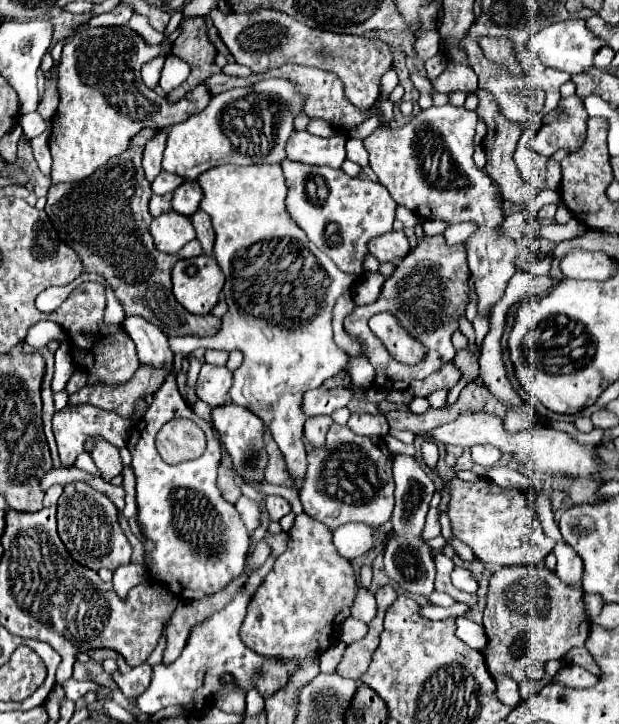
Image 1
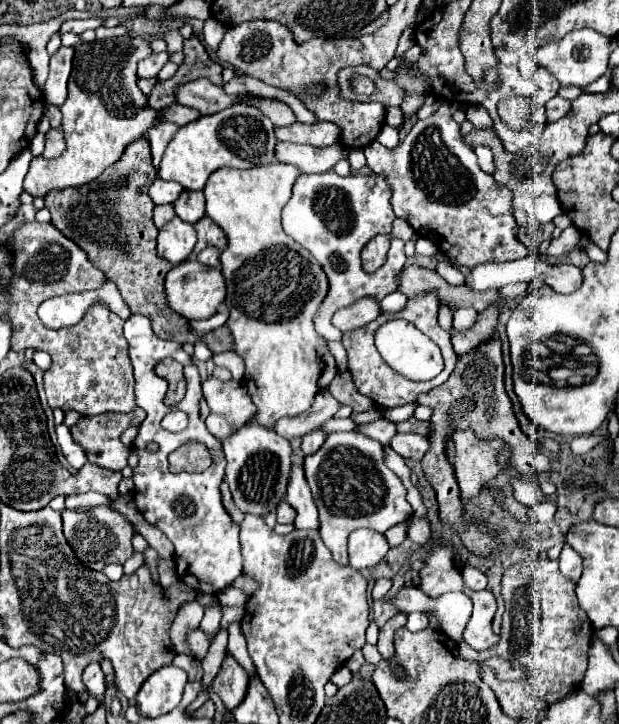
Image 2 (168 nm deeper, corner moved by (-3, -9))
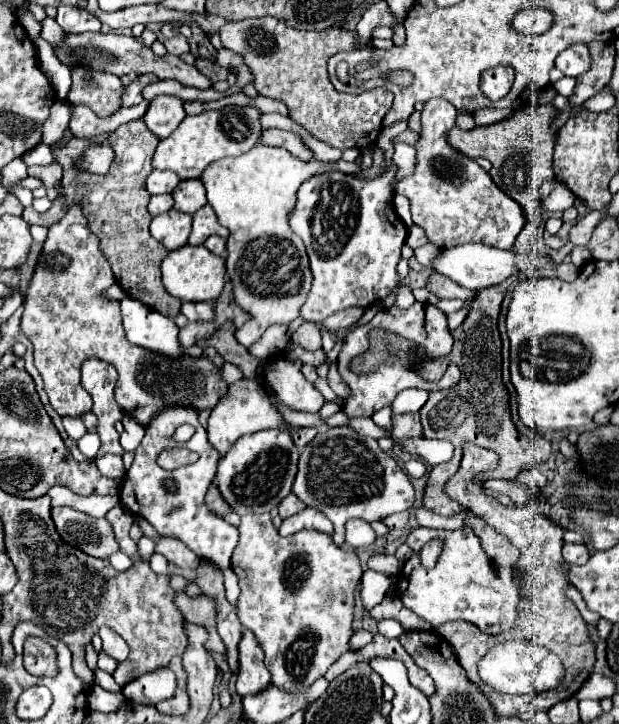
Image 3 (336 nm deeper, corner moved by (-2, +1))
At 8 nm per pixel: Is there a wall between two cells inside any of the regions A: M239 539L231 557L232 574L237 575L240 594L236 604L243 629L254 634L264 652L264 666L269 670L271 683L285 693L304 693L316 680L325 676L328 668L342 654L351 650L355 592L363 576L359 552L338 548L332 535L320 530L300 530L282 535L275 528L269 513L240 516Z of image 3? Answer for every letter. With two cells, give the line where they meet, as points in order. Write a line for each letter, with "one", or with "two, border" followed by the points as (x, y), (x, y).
A: one

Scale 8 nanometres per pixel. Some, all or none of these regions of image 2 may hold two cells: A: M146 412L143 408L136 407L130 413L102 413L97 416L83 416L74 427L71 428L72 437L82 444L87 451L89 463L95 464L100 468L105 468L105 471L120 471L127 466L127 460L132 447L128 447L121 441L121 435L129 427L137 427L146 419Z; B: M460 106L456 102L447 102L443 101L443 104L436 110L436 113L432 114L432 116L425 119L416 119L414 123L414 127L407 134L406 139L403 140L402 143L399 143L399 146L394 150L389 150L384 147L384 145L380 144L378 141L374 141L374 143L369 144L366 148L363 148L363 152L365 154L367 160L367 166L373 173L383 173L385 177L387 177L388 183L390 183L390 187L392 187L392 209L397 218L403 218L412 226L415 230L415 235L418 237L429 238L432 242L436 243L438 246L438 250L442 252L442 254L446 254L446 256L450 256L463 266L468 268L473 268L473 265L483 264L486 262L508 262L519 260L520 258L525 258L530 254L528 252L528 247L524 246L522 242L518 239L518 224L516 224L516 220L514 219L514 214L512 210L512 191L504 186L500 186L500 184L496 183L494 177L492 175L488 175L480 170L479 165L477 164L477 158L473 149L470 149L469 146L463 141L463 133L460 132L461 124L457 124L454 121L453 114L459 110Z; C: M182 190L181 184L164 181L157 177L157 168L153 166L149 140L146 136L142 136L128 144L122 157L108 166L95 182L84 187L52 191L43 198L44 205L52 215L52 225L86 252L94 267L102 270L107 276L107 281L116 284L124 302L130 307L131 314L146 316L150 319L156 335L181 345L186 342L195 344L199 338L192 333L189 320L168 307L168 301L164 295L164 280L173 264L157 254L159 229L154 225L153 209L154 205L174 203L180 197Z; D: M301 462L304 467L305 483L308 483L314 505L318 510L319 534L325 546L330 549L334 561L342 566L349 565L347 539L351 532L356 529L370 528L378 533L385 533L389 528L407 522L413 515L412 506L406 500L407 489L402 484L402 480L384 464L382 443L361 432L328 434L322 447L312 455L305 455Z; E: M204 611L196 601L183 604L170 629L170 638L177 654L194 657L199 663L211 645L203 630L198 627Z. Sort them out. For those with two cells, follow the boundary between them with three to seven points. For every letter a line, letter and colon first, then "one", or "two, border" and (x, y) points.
A: one
B: one
C: two, border (156, 176), (146, 191), (146, 194), (154, 204)
D: one
E: two, border (198, 629), (193, 629), (187, 635), (187, 644), (194, 656)

